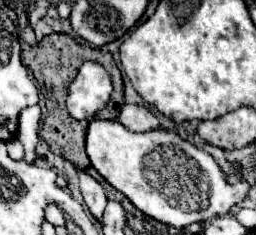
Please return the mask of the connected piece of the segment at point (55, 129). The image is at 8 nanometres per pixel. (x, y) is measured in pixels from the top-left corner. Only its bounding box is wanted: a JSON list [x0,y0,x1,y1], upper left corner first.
[22,34,124,172]

